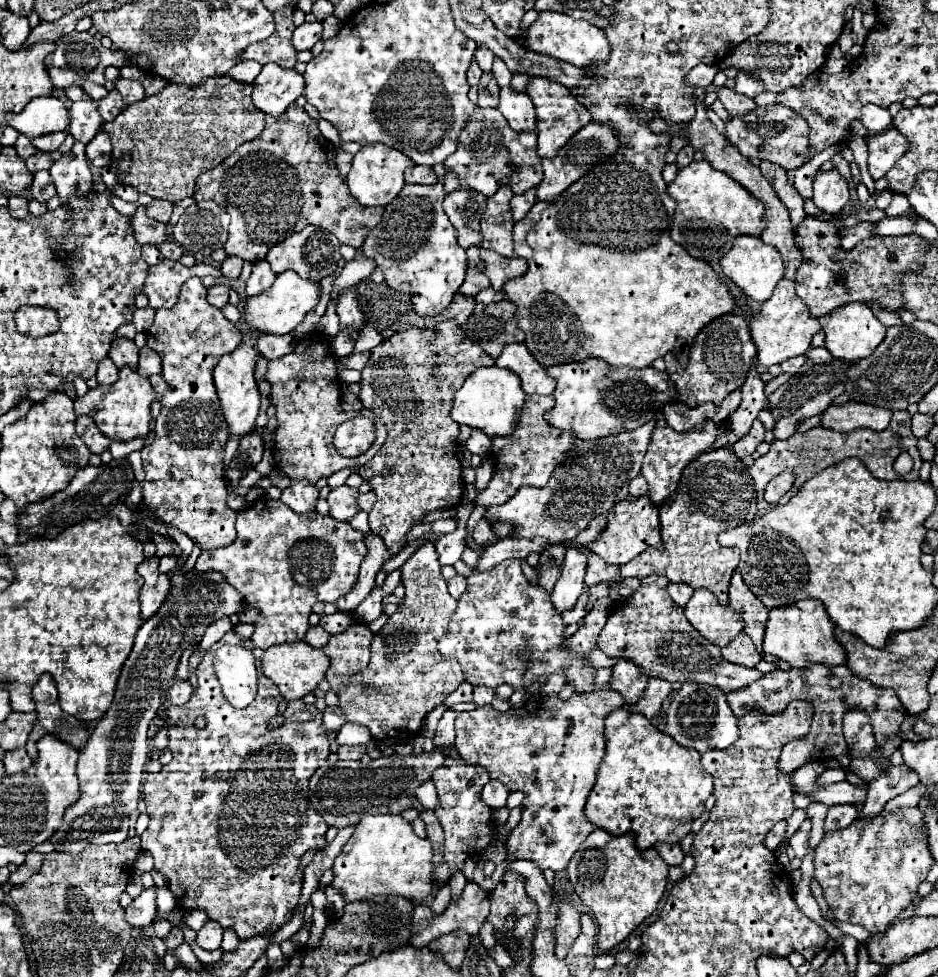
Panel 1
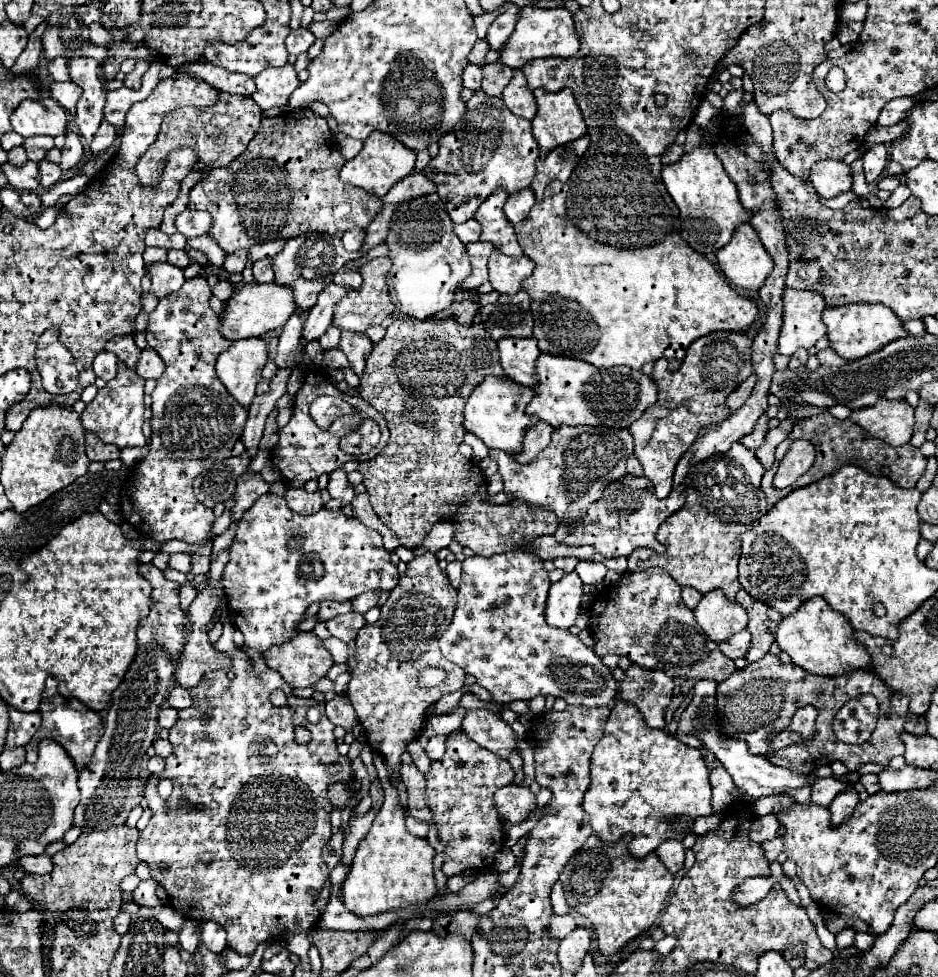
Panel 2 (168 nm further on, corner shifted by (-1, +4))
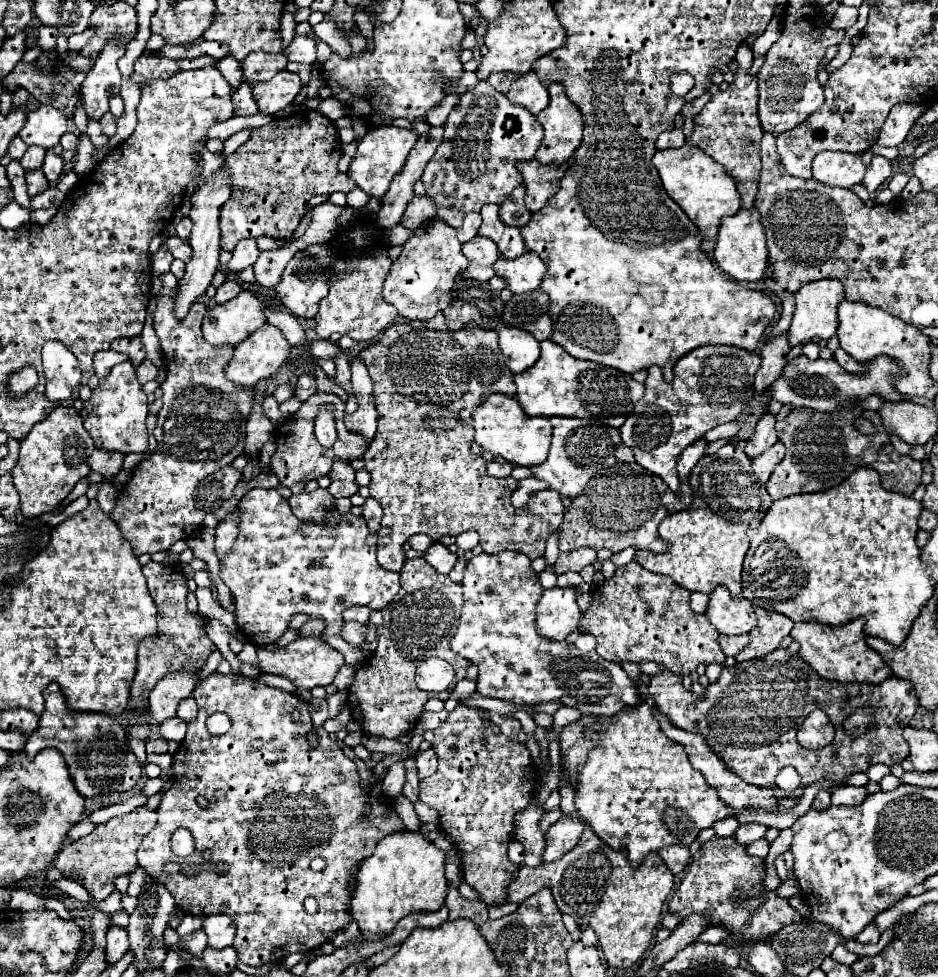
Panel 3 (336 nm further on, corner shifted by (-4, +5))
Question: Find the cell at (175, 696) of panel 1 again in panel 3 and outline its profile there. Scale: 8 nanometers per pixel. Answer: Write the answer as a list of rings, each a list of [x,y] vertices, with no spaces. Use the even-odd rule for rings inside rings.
[[[186,697],[186,699],[182,699],[182,703],[178,705],[178,711],[176,711],[176,715],[178,715],[180,719],[184,719],[184,721],[190,721],[190,719],[194,719],[196,711],[198,711],[198,707],[196,707],[196,701],[194,701],[192,697]]]

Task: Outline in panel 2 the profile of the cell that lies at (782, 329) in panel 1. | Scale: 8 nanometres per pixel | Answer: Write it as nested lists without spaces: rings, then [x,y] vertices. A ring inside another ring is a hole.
[[[785,288],[783,306],[783,328],[777,346],[779,354],[791,356],[799,348],[811,348],[827,334],[827,328],[821,320],[825,302],[819,292]]]

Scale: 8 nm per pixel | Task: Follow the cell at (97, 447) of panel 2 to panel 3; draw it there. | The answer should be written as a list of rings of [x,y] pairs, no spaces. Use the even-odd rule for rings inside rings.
[[[94,449],[94,453],[88,457],[90,469],[96,473],[102,473],[106,479],[112,479],[118,475],[122,461],[124,461],[122,453],[110,453],[102,449]]]

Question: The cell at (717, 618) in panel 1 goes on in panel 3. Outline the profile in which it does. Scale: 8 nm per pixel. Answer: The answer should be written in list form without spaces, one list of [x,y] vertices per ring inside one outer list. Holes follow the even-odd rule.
[[[716,587],[710,593],[710,603],[704,615],[720,635],[728,637],[750,633],[756,623],[754,605],[744,597],[732,597],[726,587]]]

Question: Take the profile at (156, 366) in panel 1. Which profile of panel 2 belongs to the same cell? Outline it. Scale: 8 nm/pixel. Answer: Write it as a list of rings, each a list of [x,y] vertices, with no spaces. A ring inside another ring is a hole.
[[[147,348],[147,350],[143,350],[135,372],[145,380],[159,378],[163,374],[163,360],[159,360],[159,354],[153,348]]]

